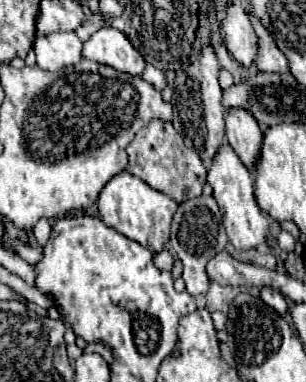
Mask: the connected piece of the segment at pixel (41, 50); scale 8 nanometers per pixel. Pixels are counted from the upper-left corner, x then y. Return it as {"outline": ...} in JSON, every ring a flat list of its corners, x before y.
{"outline":[[53,32,51,36,35,40,33,50,37,54,37,64,43,70,61,70,75,66,81,60,81,46,75,32]]}

